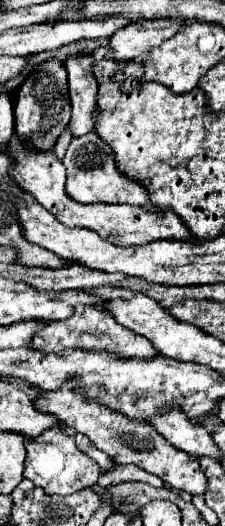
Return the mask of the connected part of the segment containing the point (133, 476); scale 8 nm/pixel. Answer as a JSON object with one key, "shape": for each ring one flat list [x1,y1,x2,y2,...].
{"shape":[[121,464,121,466,113,466,109,472,105,472,105,474,101,474,101,478,99,478,99,486,109,486,111,482,145,482,145,484,151,484,151,486,155,486,155,488,161,488,161,486,165,486,165,482,159,478,159,476,155,476,155,474,149,474,149,472,145,472,145,470,141,470,141,468,137,468,137,466,131,466,131,464]]}

